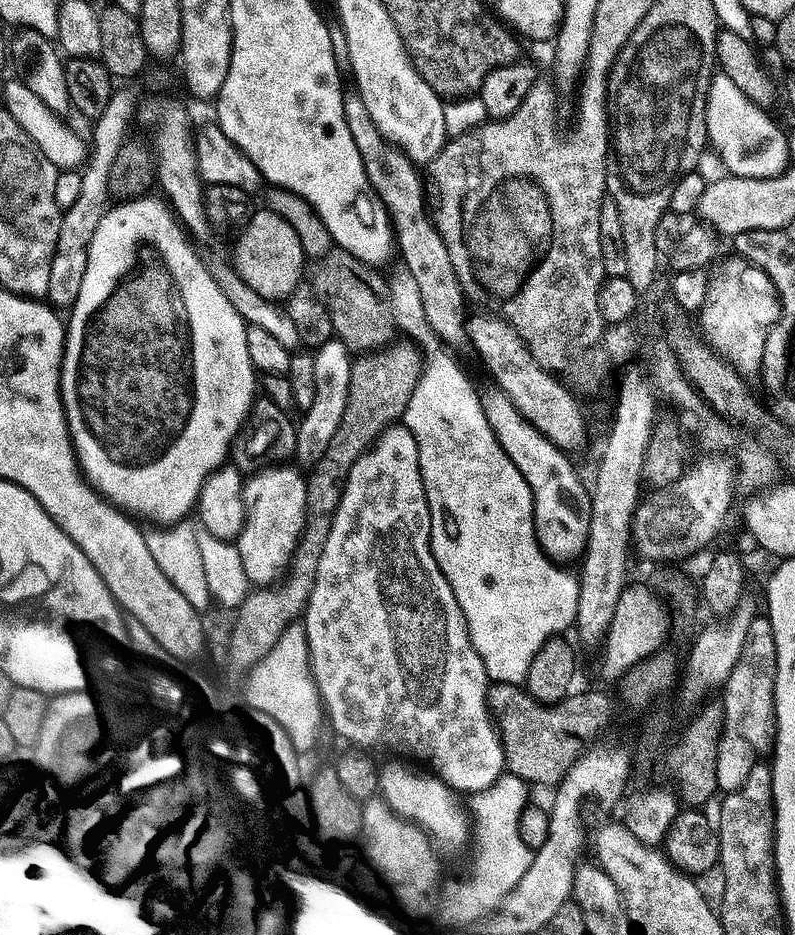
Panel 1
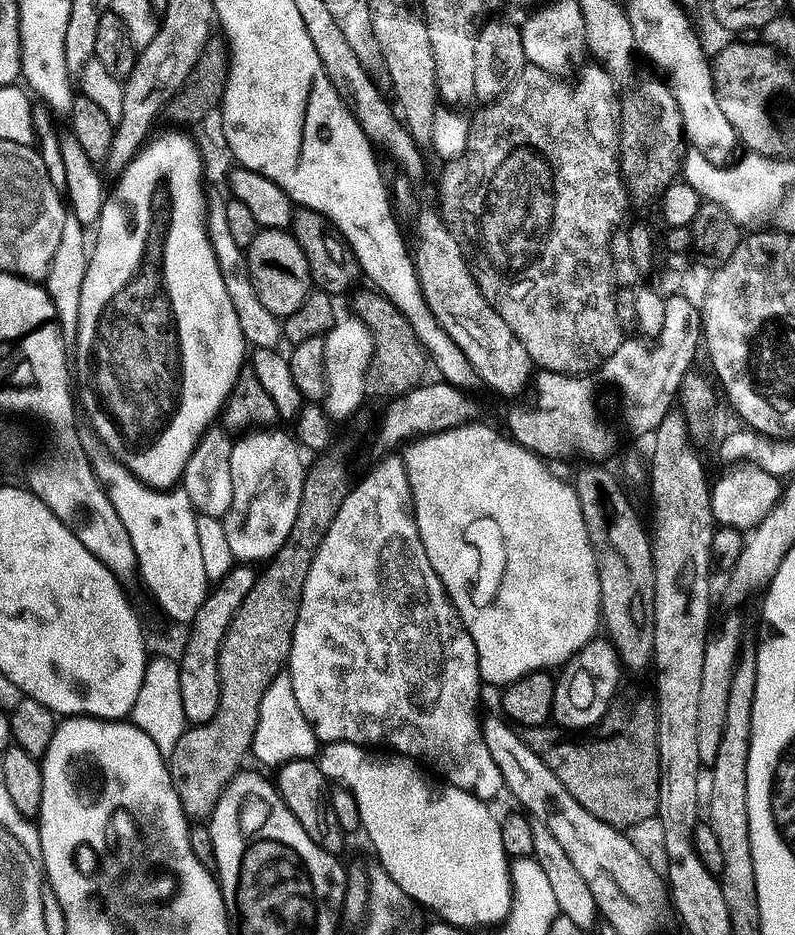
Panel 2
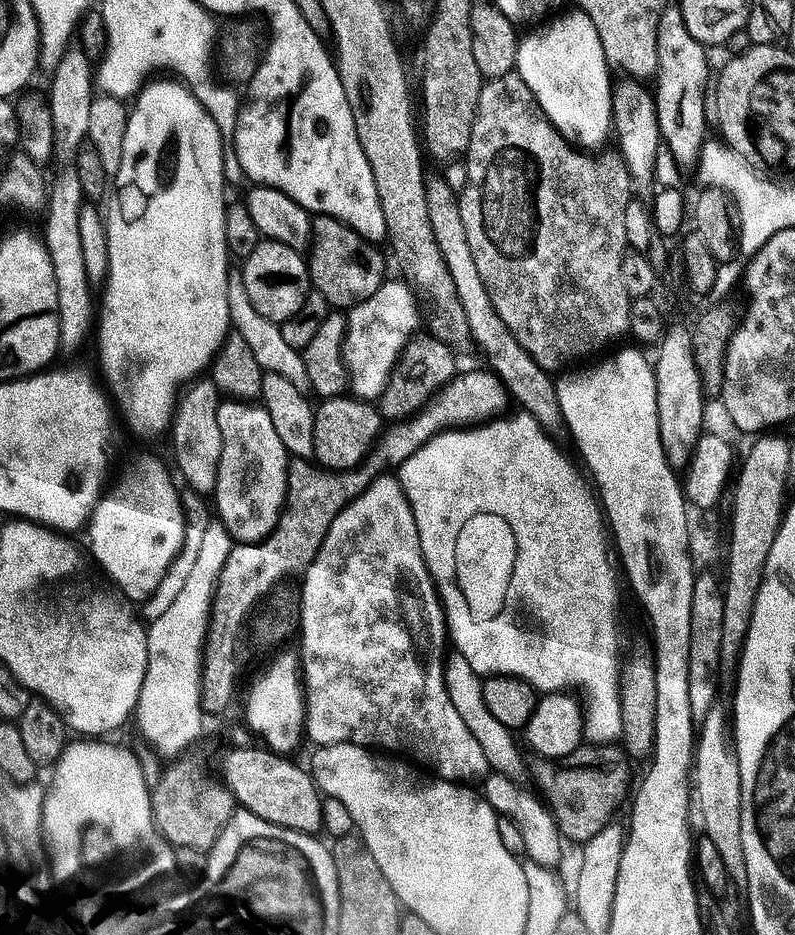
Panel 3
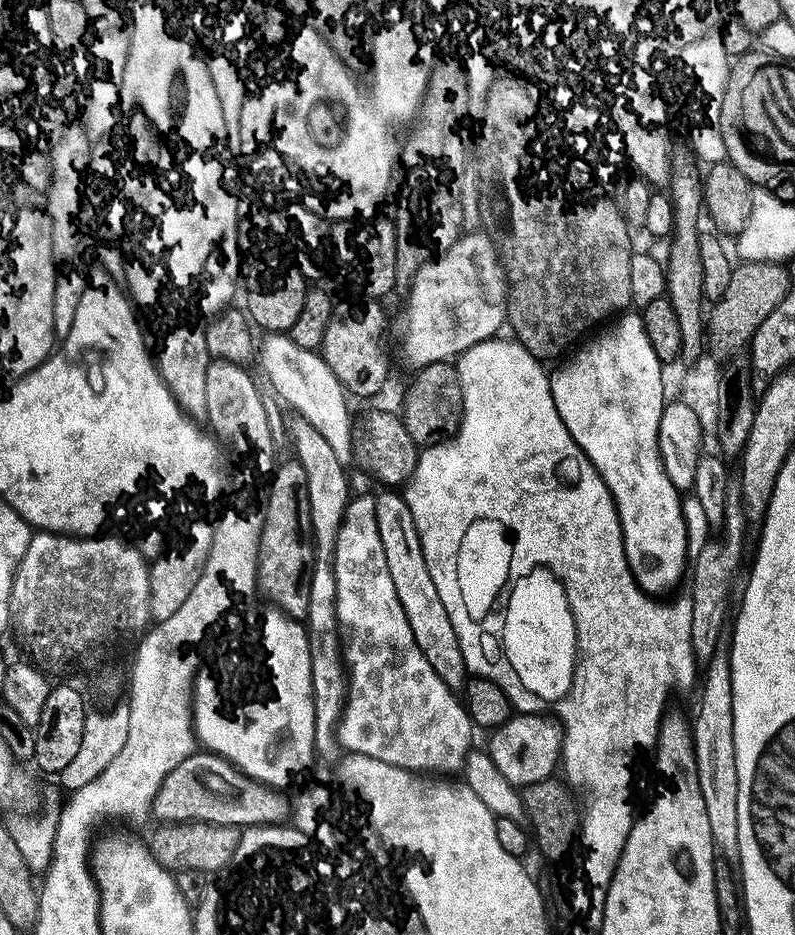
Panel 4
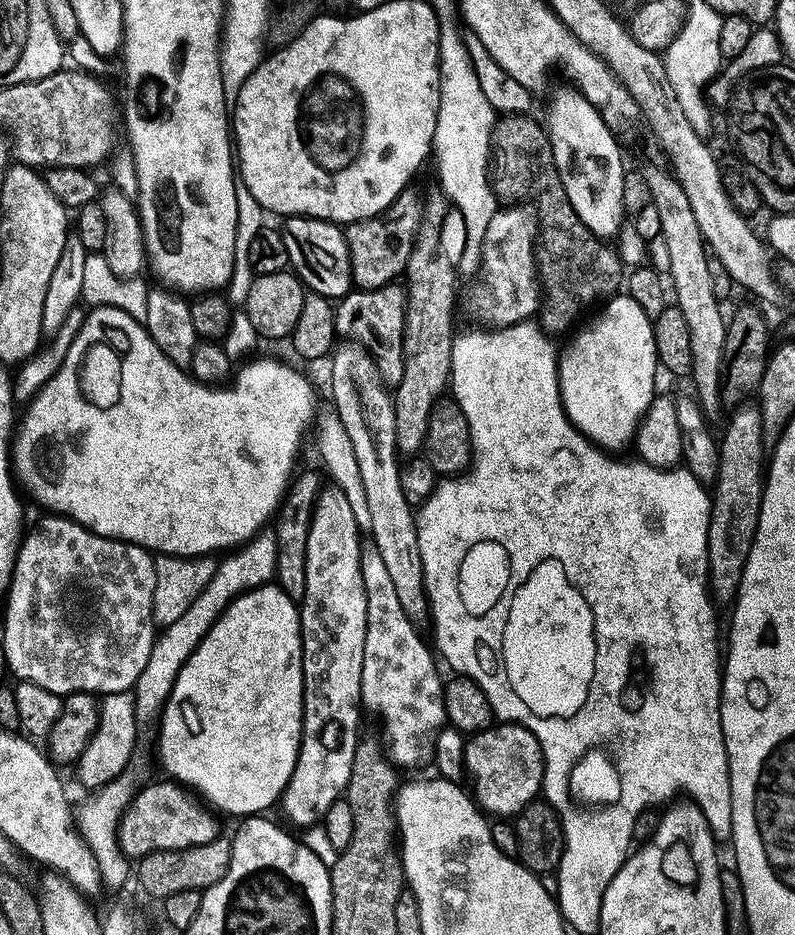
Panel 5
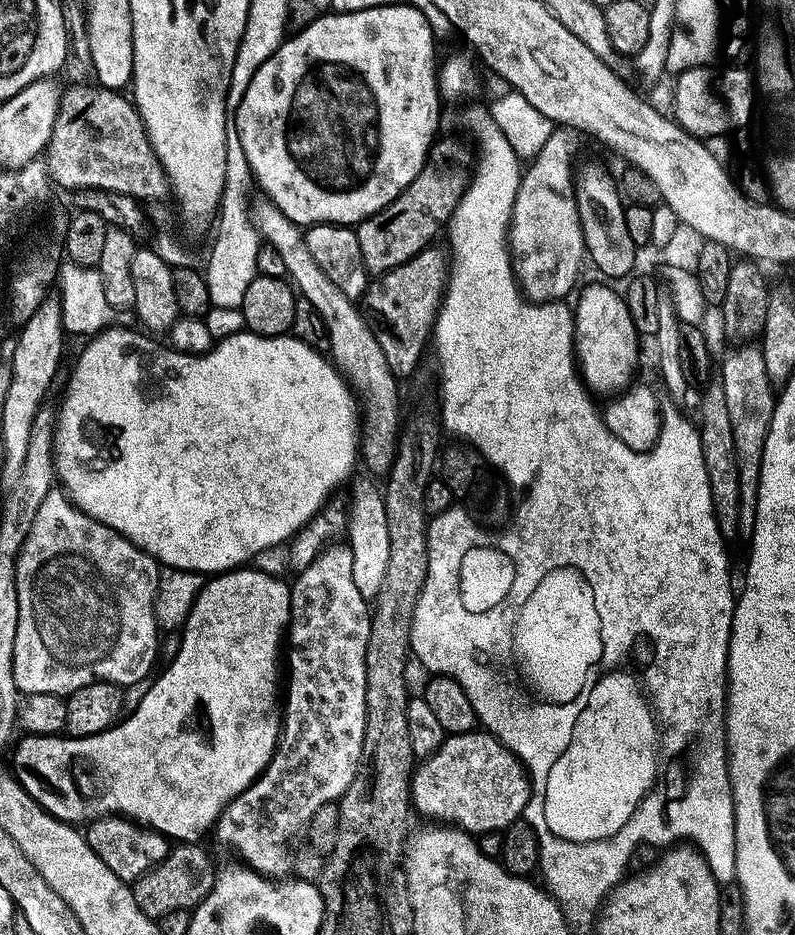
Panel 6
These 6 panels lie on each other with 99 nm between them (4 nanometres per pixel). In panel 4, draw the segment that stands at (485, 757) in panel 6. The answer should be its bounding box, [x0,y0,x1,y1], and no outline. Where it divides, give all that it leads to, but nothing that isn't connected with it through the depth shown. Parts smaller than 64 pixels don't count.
[486,715,564,790]

